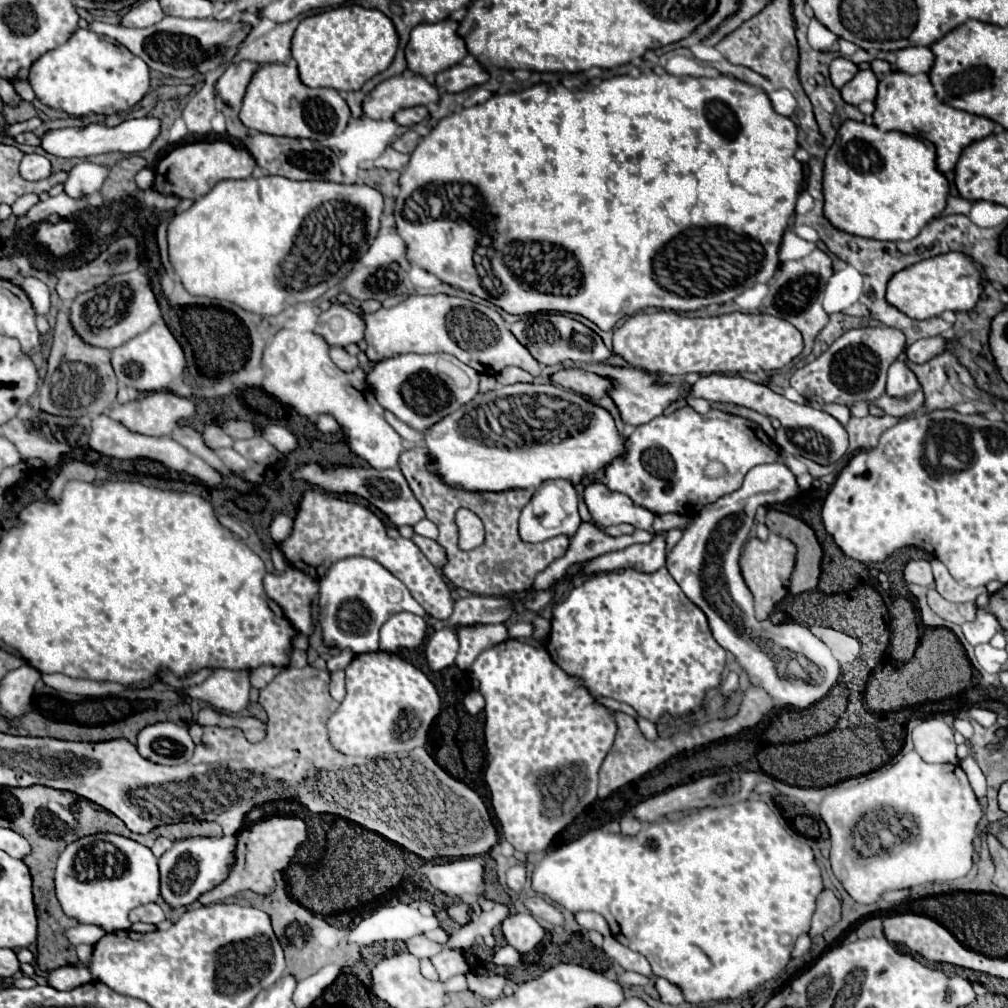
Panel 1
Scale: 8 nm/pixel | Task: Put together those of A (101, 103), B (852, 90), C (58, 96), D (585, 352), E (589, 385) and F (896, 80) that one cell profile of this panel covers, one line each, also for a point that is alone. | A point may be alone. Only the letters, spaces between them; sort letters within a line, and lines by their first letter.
A C
B
D
E
F

